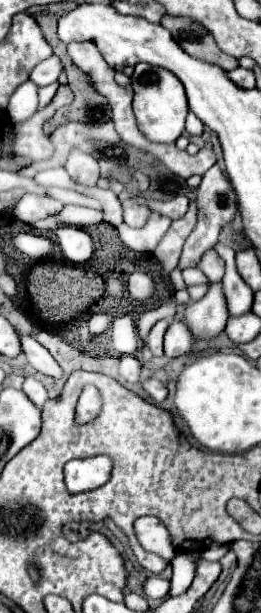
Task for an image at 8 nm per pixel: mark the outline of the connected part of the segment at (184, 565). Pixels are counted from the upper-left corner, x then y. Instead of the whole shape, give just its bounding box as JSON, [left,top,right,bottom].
[170,553,194,597]

